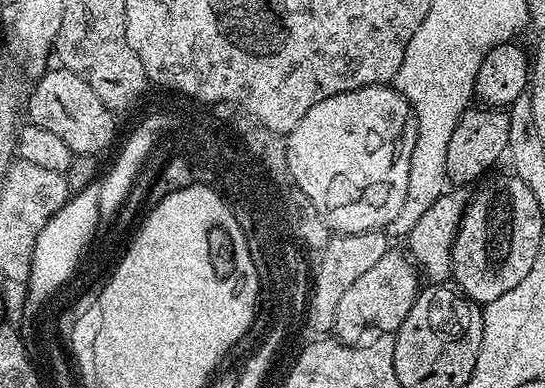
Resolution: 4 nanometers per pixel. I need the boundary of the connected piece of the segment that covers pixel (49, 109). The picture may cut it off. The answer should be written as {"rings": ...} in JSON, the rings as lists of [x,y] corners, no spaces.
{"rings":[[[63,68],[55,69],[49,69],[37,77],[41,78],[28,98],[28,110],[26,106],[26,114],[32,117],[29,118],[31,125],[46,128],[46,132],[54,132],[54,136],[58,136],[72,149],[73,155],[103,155],[103,150],[118,138],[118,122],[112,119],[115,118],[113,111],[102,104],[102,100],[98,100],[98,92],[94,92],[94,88],[90,88],[82,76]]]}

